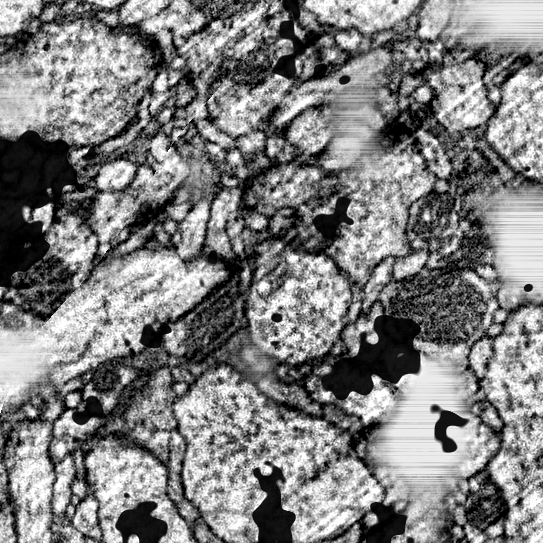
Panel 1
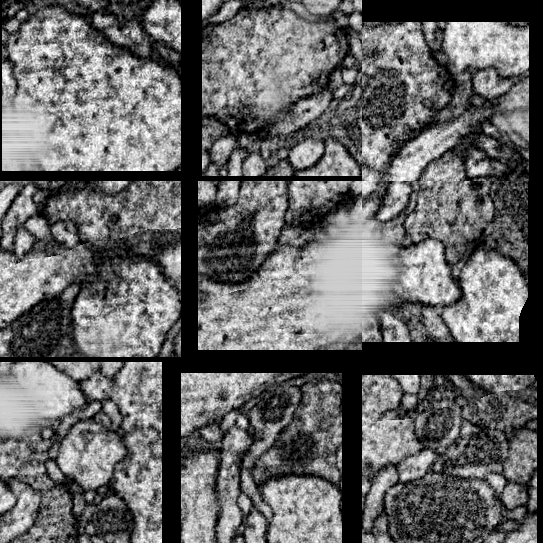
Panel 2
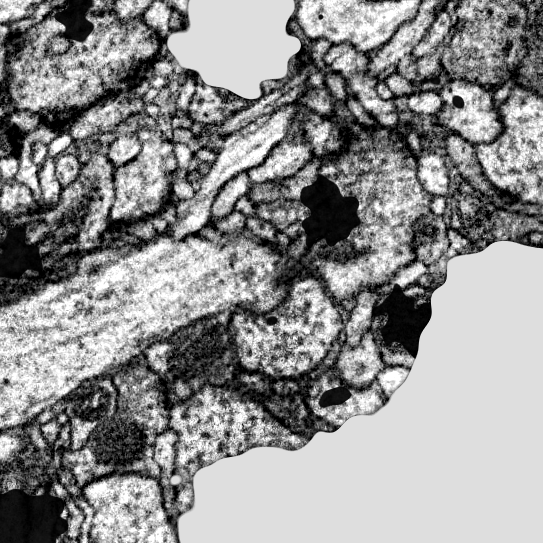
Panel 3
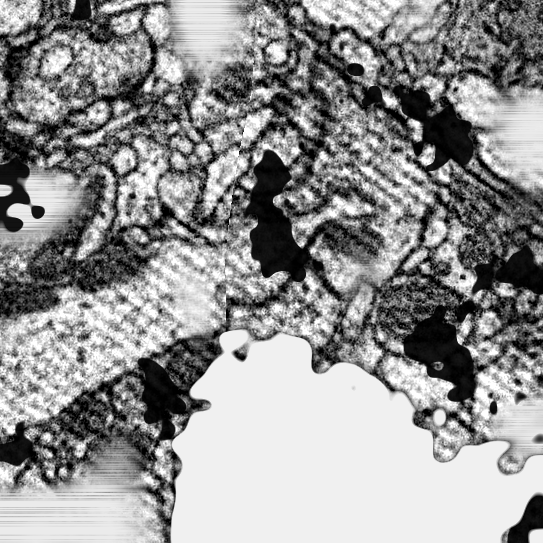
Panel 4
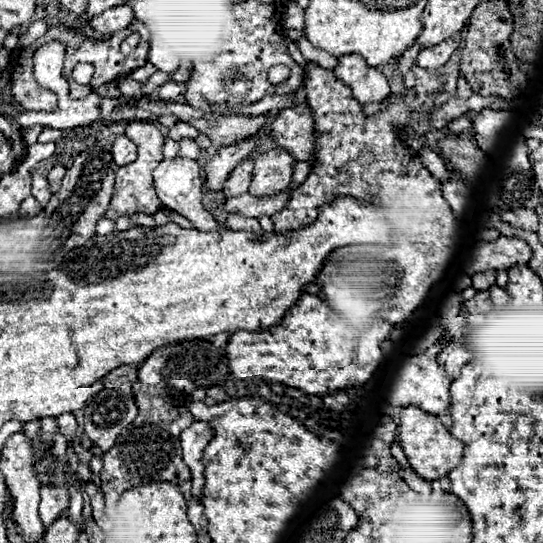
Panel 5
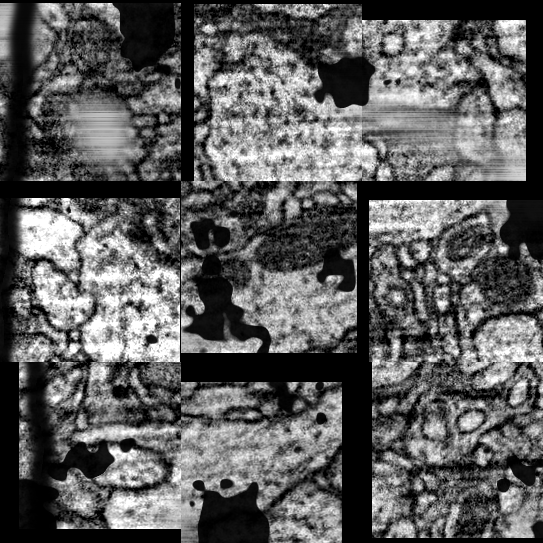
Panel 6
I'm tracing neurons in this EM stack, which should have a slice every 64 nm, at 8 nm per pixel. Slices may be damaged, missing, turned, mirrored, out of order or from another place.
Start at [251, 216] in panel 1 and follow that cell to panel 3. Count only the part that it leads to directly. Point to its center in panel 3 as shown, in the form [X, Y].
[236, 222]

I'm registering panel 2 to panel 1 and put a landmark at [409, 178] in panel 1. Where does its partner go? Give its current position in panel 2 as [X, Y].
[374, 391]

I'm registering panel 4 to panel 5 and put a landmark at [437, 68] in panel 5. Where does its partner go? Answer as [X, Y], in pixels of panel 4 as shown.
[427, 41]

